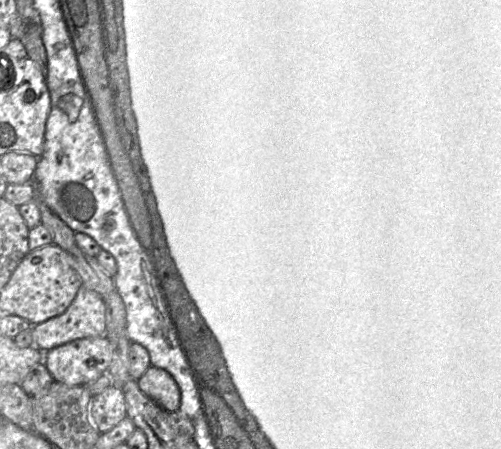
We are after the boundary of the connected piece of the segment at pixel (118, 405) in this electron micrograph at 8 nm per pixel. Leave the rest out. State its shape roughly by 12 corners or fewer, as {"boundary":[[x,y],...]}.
{"boundary":[[121,387],[92,396],[89,417],[99,433],[126,417]]}

